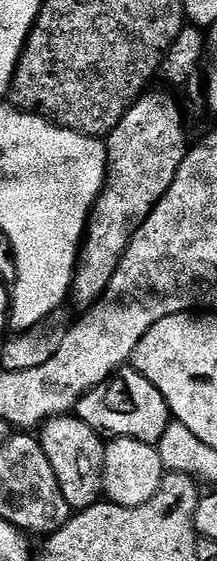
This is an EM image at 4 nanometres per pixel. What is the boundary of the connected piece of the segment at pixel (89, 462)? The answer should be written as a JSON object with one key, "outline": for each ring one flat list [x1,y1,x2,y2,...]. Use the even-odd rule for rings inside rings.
{"outline":[[75,416,51,418,39,427,38,437,46,452,46,460,50,460,54,468,54,476,58,476,58,484,62,488,62,496,66,496,66,504,70,504,73,511,78,511,101,501,104,492,102,468,105,439]]}

